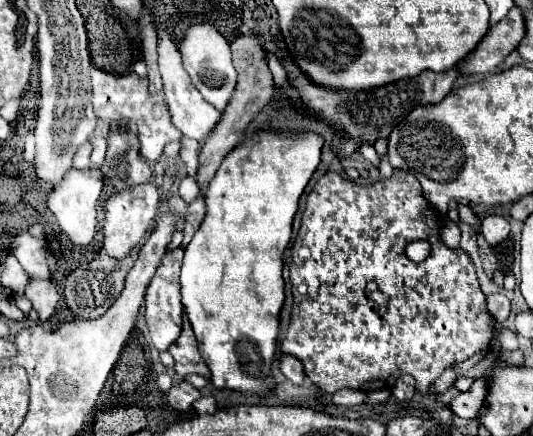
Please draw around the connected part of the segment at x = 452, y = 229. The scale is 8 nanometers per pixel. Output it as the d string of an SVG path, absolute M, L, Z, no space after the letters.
M446 220L442 230L440 230L440 240L450 248L458 248L458 244L460 244L460 228L458 228L458 224Z

